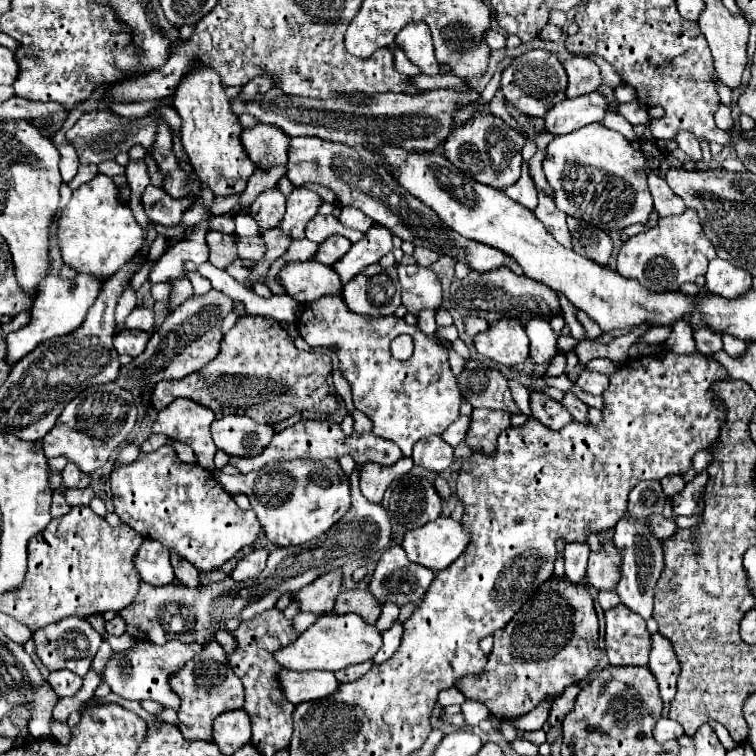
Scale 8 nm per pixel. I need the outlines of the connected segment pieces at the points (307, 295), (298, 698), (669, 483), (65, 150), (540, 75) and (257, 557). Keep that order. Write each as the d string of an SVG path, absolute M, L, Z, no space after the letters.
M318 260L292 262L280 270L278 280L286 288L286 292L302 304L316 302L322 296L342 294L338 272L332 266L320 264Z
M280 670L278 672L278 684L284 696L292 704L308 702L308 700L320 700L328 694L336 692L336 678L332 672L290 672L290 670Z
M666 476L666 478L662 478L660 480L662 482L662 488L664 488L664 492L668 494L668 496L674 496L674 494L678 494L682 488L684 488L684 480L682 480L682 476Z
M60 144L58 146L60 154L62 154L62 162L60 162L60 174L62 174L62 182L64 184L70 184L72 178L76 176L76 170L78 170L78 154L74 154L74 146L68 146L68 144Z
M530 50L516 56L516 60L502 72L500 88L504 92L504 98L512 102L520 112L530 116L544 116L548 108L566 98L566 72L562 70L560 60L552 52Z
M258 548L258 550L254 550L252 554L244 556L244 558L238 562L238 566L234 568L232 578L234 578L234 580L248 580L248 578L252 578L252 576L258 576L258 574L264 570L264 566L266 566L268 554L270 554L268 548Z

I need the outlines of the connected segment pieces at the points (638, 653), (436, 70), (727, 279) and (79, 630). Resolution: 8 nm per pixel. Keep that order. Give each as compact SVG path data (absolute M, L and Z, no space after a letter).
M618 604L606 612L606 654L614 666L646 666L650 634L646 622Z
M410 24L396 36L396 46L408 56L408 60L422 70L422 74L440 74L440 64L434 58L434 46L430 42L430 30L422 24Z
M714 258L706 272L706 288L710 294L734 298L738 294L746 294L746 290L752 288L752 276L748 270L736 268L722 258Z
M68 616L68 618L62 618L58 622L50 624L50 626L44 626L42 630L36 630L32 638L36 642L36 654L48 670L66 668L82 678L90 670L90 662L102 644L102 636L90 626L88 620L78 618L78 616Z

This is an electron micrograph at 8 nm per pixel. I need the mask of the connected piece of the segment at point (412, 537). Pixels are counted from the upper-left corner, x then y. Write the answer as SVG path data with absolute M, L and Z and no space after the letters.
M440 516L422 528L404 534L402 548L410 562L440 572L450 566L466 548L468 532L452 518Z

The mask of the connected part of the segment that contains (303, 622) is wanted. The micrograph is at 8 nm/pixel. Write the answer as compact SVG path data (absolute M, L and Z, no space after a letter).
M300 613L293 618L293 627L299 634L301 634L316 620L317 618L313 614Z

